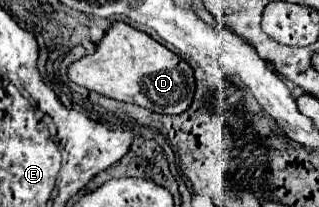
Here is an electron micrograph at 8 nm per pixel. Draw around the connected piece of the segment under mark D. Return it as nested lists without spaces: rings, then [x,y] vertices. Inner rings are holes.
[[[115,22],[93,56],[83,56],[69,66],[69,78],[105,98],[137,104],[157,114],[183,114],[195,94],[195,78],[191,66],[173,54],[163,44],[155,42],[145,32],[131,28],[125,22]]]

